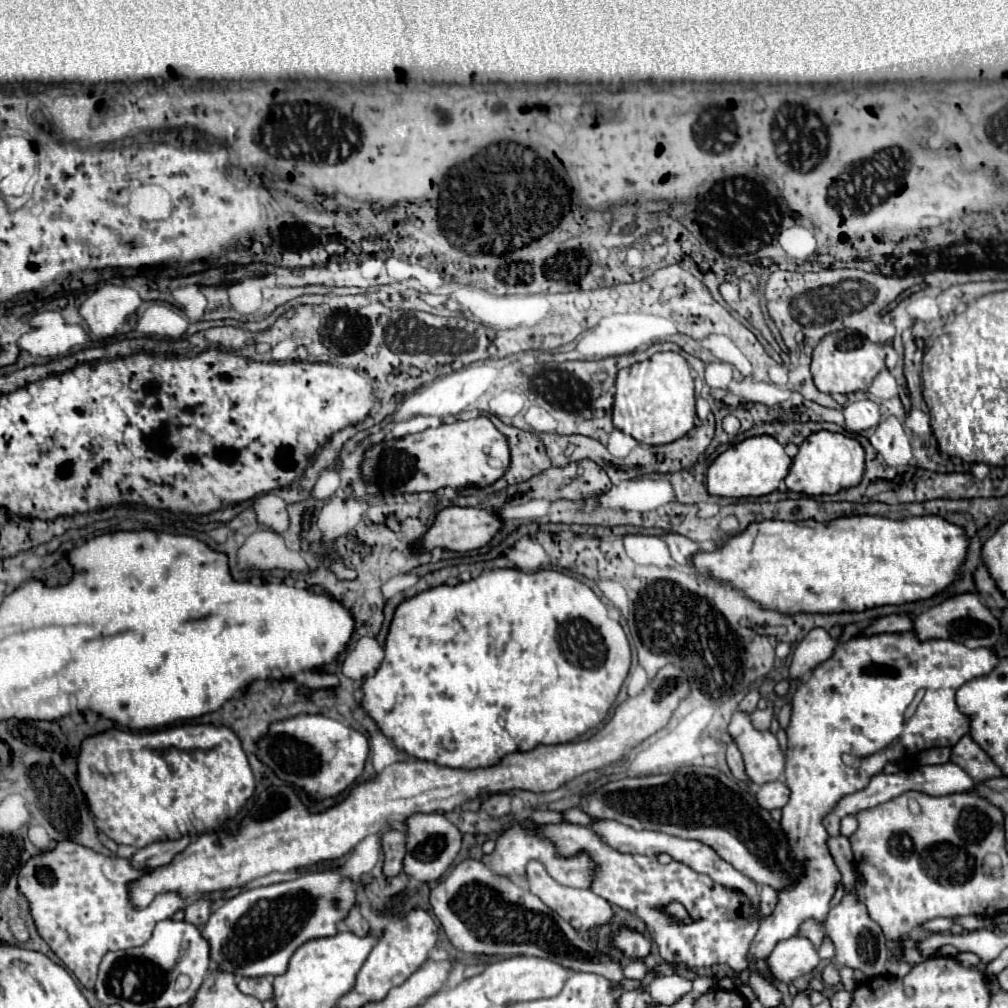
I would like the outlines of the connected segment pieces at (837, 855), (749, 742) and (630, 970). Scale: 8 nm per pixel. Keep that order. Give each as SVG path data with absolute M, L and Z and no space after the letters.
M839 835L839 837L831 837L829 839L829 849L831 855L843 875L843 899L831 909L827 921L825 921L825 933L831 937L831 941L835 943L835 963L839 967L849 965L851 969L859 969L865 975L883 975L887 973L887 947L885 947L885 935L881 931L881 927L869 917L867 907L857 899L857 887L855 887L855 876L853 867L853 851L851 851L851 843L847 837Z
M735 713L727 729L743 753L745 771L753 783L763 785L783 775L785 755L771 731L757 731L747 713Z
M631 961L627 967L625 967L625 971L623 971L629 979L643 979L645 977L645 973L647 973L647 967L645 967L645 963L643 961Z

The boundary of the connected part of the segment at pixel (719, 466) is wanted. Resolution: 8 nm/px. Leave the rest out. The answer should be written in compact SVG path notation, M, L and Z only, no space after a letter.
M771 435L747 437L741 443L729 447L721 453L707 471L707 491L721 497L761 497L777 491L779 483L787 477L791 467L791 457L785 453L785 447Z

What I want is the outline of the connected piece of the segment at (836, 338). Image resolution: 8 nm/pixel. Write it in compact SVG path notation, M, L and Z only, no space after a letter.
M837 331L825 335L813 351L811 373L815 385L823 393L853 393L853 391L867 391L875 375L885 367L885 353L883 347L869 341L867 337L855 331Z

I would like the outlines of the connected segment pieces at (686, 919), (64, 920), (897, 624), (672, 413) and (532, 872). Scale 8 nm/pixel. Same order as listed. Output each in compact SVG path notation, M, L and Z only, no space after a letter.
M673 901L673 903L669 903L669 905L665 905L665 907L661 907L659 909L661 913L667 913L667 915L671 915L673 919L677 919L679 923L683 923L683 925L687 925L687 923L693 923L693 917L687 913L687 909L681 905L681 903L677 903L677 901Z
M71 841L57 843L53 851L35 855L21 867L19 889L31 903L39 935L83 987L95 987L99 959L107 951L143 945L151 937L155 923L171 919L175 911L187 907L187 901L177 893L163 893L149 907L135 909L129 901L127 883L143 873L135 871L129 859L99 855Z
M887 615L887 617L879 617L877 621L873 621L865 631L861 631L861 635L879 635L879 633L903 633L903 631L911 631L911 617L907 615Z
M673 351L655 353L651 359L635 363L617 373L617 393L613 403L613 425L639 443L665 445L687 435L695 425L693 377L687 361Z
M529 861L527 863L527 881L529 881L529 889L531 893L535 893L547 907L551 907L555 913L559 913L563 919L567 919L577 931L585 931L585 929L593 929L597 925L603 925L611 919L613 911L611 911L611 905L595 895L593 891L589 889L575 889L575 887L565 887L561 883L557 883L549 873L547 869L543 867L543 863L539 861Z

